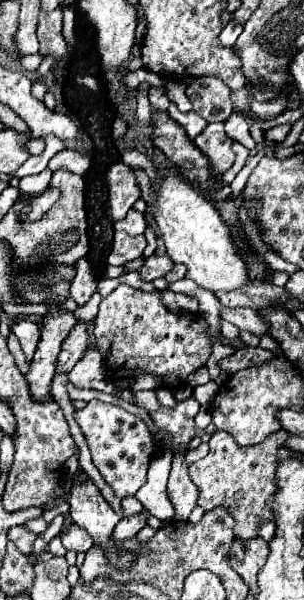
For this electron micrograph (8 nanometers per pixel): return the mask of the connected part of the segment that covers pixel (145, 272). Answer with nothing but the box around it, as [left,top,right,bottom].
[140,254,174,280]

